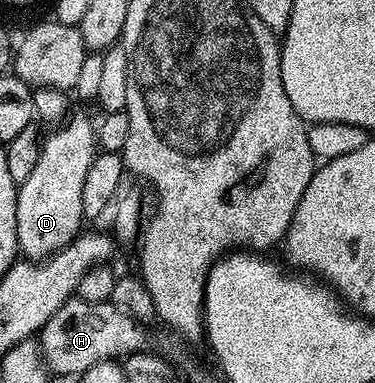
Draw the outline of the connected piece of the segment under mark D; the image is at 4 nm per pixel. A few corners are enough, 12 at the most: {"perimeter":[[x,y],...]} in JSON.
{"perimeter":[[95,123],[42,138],[18,186],[21,257],[45,260],[83,229]]}

